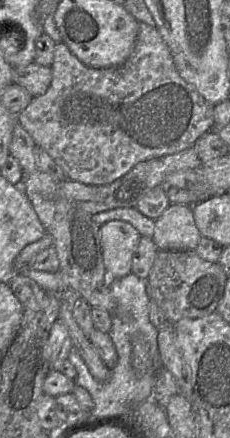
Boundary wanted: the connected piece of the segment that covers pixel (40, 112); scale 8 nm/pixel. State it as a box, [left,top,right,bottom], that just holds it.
[18,22,214,185]

